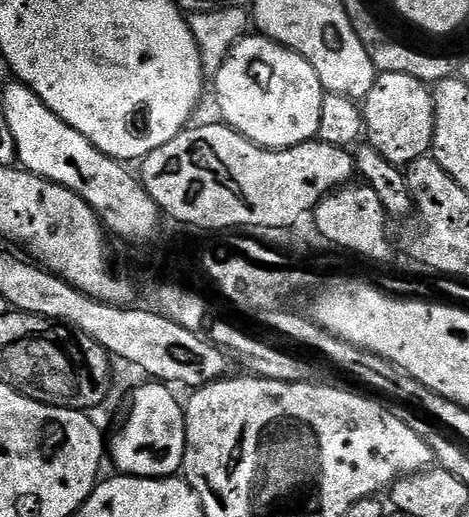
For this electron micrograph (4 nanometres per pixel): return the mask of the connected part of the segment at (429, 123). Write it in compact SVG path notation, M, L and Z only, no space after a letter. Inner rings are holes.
M379 73L362 101L362 118L367 141L388 162L404 168L433 149L435 106L429 85L408 74Z

